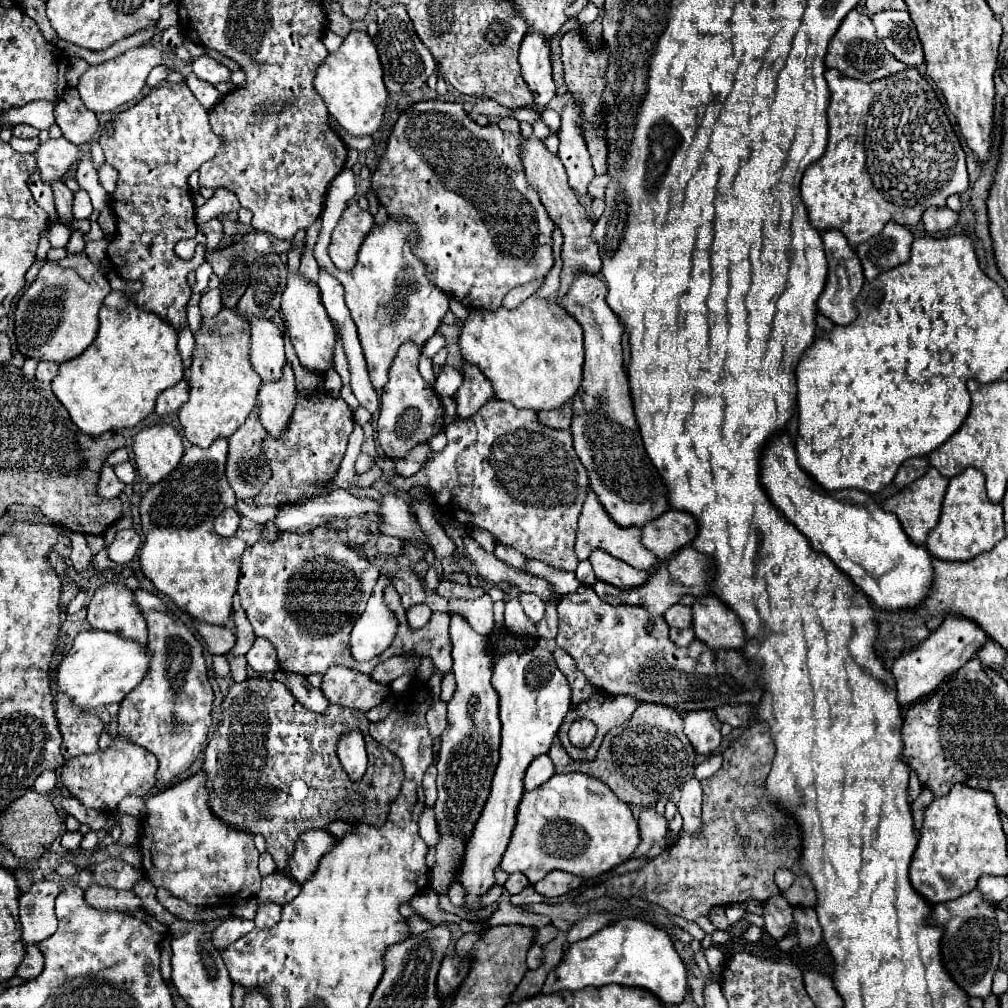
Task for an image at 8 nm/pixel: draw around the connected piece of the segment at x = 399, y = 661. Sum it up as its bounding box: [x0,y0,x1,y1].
[371,655,419,685]

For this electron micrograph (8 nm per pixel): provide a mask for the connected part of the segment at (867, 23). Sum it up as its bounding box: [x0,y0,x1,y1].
[825,11,905,83]

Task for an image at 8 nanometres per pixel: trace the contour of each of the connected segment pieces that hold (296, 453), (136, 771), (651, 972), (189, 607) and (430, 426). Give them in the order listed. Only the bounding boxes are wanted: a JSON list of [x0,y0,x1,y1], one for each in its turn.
[[253,395,353,505],[59,735,157,813],[543,917,687,1005],[139,439,245,625],[377,343,443,461]]

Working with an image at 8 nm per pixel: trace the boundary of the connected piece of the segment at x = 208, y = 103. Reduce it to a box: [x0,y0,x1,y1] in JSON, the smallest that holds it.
[187,73,221,109]

